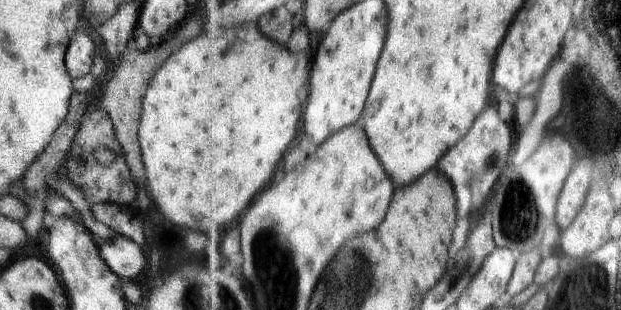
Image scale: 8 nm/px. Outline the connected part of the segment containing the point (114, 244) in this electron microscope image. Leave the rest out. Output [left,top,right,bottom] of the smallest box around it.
[98,234,145,281]

